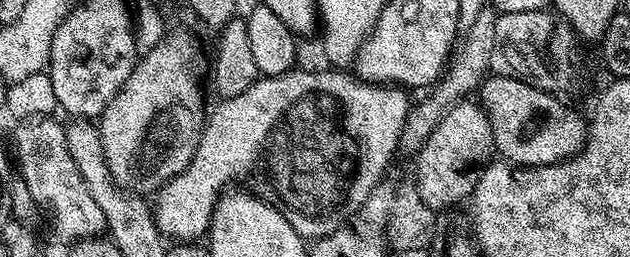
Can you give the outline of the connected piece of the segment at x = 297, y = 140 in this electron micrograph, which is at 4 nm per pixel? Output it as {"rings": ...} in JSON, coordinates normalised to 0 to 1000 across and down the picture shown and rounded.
{"rings":[[[549,268],[473,272],[411,300],[381,362],[381,377],[351,389],[344,405],[348,416],[329,444],[305,626],[243,763],[244,872],[259,918],[270,926],[271,914],[276,938],[319,934],[332,903],[340,805],[370,716],[365,708],[390,696],[395,681],[422,708],[424,735],[435,755],[433,786],[457,875],[487,934],[524,914],[568,833],[590,735],[608,708],[611,681],[606,677],[617,658],[625,584],[633,584],[654,385],[630,331],[579,323]]]}

